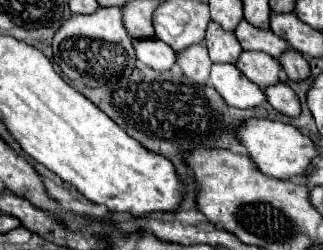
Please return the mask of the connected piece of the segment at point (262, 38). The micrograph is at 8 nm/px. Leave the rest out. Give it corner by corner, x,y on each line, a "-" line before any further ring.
247,20
239,22
239,26
235,28
235,36
243,46
243,50
261,50
273,58
279,58
279,54
283,54
289,48
287,42
275,36
271,30
255,28

